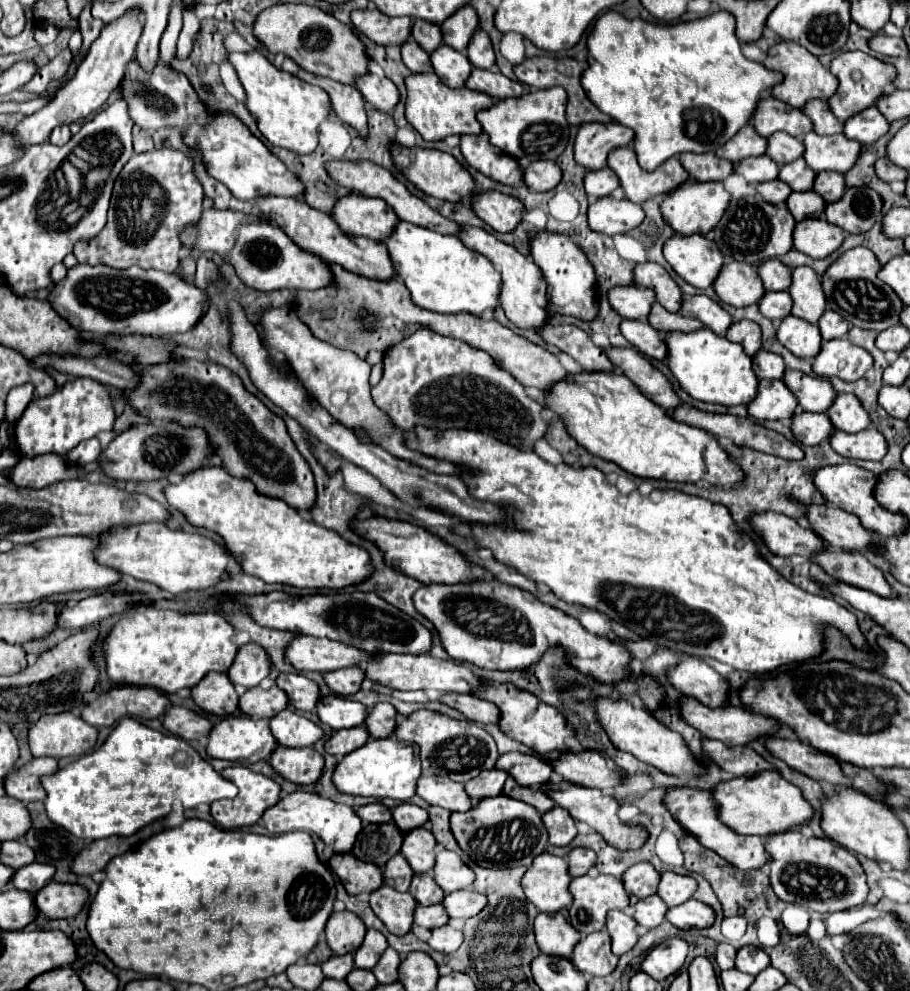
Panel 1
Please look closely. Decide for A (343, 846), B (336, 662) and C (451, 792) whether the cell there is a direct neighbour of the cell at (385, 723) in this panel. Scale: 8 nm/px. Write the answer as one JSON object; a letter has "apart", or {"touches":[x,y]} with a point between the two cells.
{"A":"apart","B":"apart","C":"apart"}

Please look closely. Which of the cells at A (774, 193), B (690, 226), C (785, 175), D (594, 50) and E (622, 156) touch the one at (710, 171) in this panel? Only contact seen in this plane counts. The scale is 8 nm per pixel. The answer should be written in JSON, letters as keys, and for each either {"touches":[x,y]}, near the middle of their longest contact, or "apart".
{"A":"apart","B":{"touches":[705,180]},"C":"apart","D":{"touches":[696,152]},"E":{"touches":[683,166]}}

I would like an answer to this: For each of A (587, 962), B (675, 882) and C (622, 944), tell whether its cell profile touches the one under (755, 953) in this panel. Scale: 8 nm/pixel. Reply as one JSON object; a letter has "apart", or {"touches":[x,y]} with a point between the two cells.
{"A":"apart","B":"apart","C":"apart"}

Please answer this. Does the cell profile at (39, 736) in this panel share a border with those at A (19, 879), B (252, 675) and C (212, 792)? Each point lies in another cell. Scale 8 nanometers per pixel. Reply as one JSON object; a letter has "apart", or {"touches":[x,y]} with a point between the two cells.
{"A":"apart","B":"apart","C":{"touches":[84,753]}}

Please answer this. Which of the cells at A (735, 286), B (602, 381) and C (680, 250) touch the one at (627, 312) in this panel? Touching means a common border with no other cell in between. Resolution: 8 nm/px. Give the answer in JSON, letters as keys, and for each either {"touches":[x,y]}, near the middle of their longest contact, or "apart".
{"A":"apart","B":"apart","C":"apart"}

